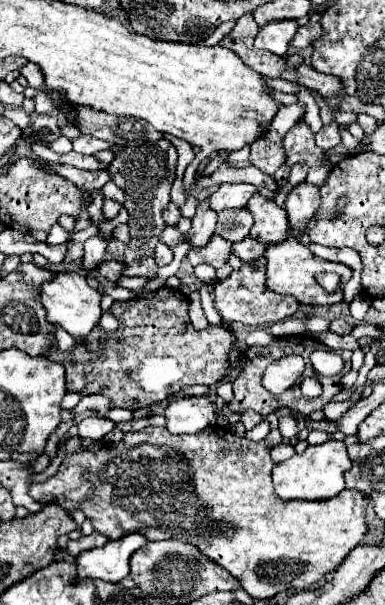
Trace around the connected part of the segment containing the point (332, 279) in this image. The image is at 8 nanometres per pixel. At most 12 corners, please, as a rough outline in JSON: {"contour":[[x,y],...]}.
{"contour":[[317,274],[325,292],[341,288],[337,274]]}

